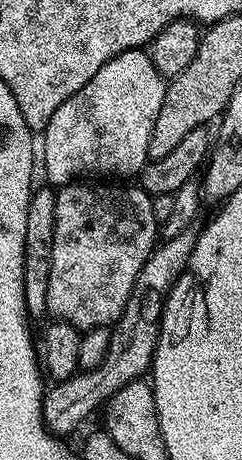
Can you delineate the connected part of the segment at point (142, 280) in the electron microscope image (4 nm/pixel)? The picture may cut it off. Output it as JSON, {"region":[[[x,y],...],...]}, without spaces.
{"region":[[[189,230],[178,234],[174,238],[164,240],[152,250],[152,256],[142,266],[138,278],[134,282],[134,290],[130,290],[130,298],[122,310],[122,314],[117,318],[115,324],[111,325],[110,350],[106,350],[106,358],[98,362],[98,366],[85,368],[71,376],[69,380],[62,380],[53,383],[44,394],[44,424],[49,432],[54,436],[68,438],[68,435],[91,414],[92,411],[99,409],[108,403],[115,392],[122,390],[130,382],[141,379],[151,369],[152,355],[156,353],[156,343],[160,337],[160,319],[164,317],[164,307],[168,301],[168,296],[172,292],[176,280],[186,270],[190,254],[196,245],[197,233]]]}

